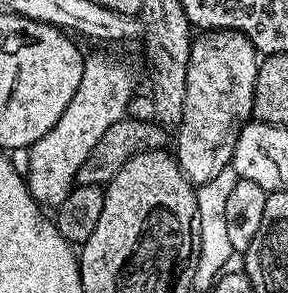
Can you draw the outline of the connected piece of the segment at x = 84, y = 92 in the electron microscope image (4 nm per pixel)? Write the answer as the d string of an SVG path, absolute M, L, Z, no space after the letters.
M88 55L84 59L79 89L75 91L65 114L61 116L57 126L49 130L49 134L42 136L29 149L31 157L27 160L27 168L25 167L25 179L27 189L40 206L54 210L61 202L65 202L76 183L85 158L89 158L93 146L101 142L105 130L109 130L109 126L128 115L132 97L131 80L121 65L110 64L99 56Z

